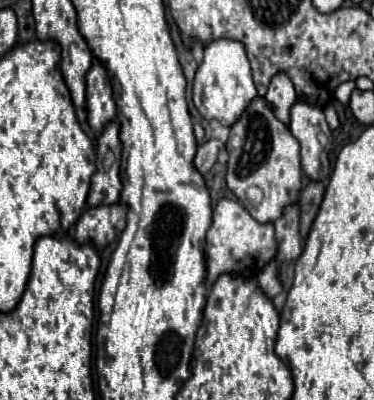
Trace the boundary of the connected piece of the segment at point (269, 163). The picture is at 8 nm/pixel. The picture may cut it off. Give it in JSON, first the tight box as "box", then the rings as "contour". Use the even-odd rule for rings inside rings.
{"box":[227,98,301,224],"contour":[[[255,98],[243,116],[231,126],[231,134],[227,140],[227,188],[241,200],[241,204],[247,208],[247,212],[259,222],[259,224],[273,224],[283,216],[283,210],[287,206],[297,204],[299,192],[301,192],[301,156],[299,156],[299,142],[291,136],[289,128],[279,122],[265,98]],[[249,186],[259,186],[265,194],[263,202],[259,206],[251,206],[245,200],[245,190]]]}

